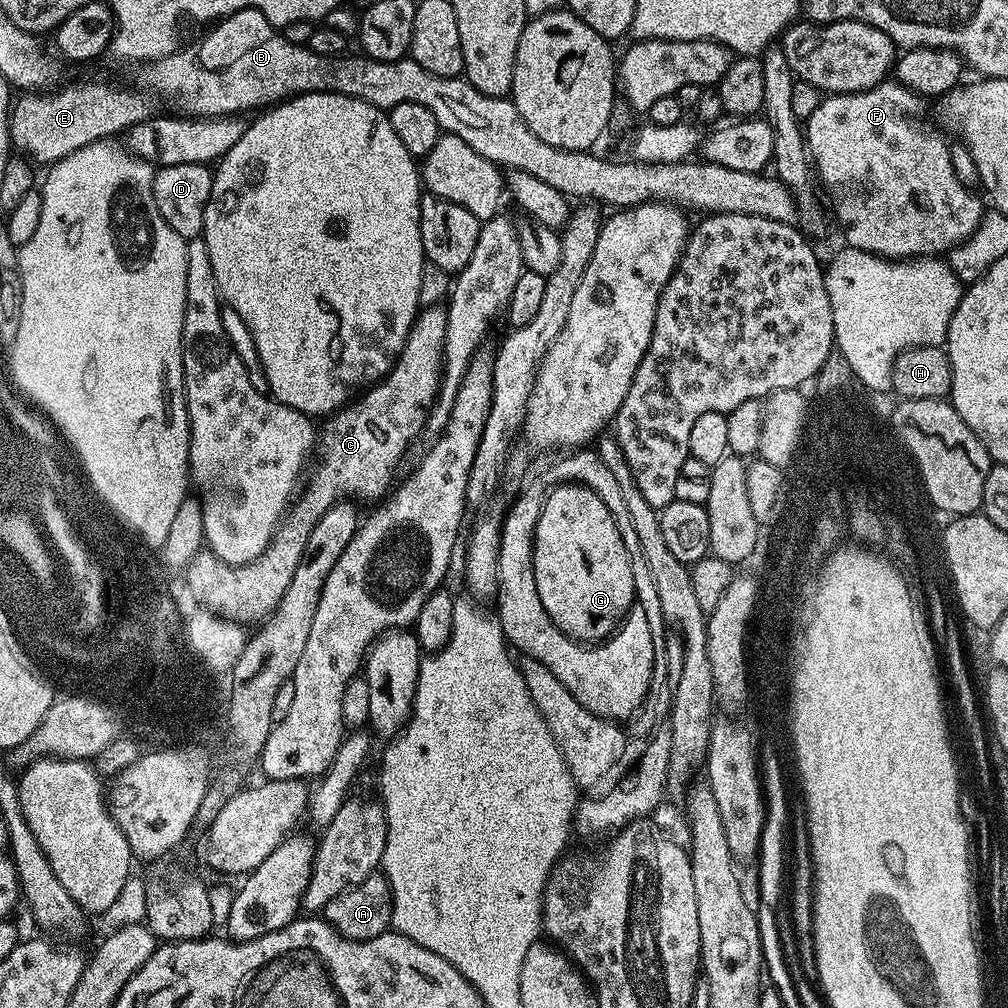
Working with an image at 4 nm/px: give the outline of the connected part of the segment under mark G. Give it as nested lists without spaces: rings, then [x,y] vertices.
[[[557,484],[549,491],[536,523],[532,561],[538,598],[542,598],[546,614],[550,614],[554,626],[561,628],[573,640],[599,642],[611,636],[636,600],[634,570],[626,542],[622,542],[622,534],[618,534],[618,526],[610,510],[606,510],[606,502],[602,502],[602,498],[584,484]]]

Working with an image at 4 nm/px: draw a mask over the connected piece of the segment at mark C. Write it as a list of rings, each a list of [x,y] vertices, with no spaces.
[[[428,306],[423,309],[417,315],[416,320],[412,323],[412,329],[410,334],[406,338],[406,342],[402,346],[400,351],[400,356],[396,360],[395,364],[392,365],[392,368],[388,372],[388,375],[384,377],[383,380],[371,385],[363,393],[364,396],[359,400],[359,398],[353,399],[351,402],[344,405],[336,412],[332,413],[331,416],[327,417],[323,421],[324,429],[321,427],[318,432],[318,453],[320,452],[320,461],[315,464],[311,469],[312,472],[312,481],[307,484],[306,487],[299,493],[298,499],[288,508],[286,515],[283,517],[282,523],[279,528],[276,529],[276,533],[272,536],[272,541],[268,543],[268,548],[261,554],[258,559],[249,564],[227,564],[222,562],[216,557],[213,552],[207,550],[201,550],[197,553],[196,557],[192,560],[191,564],[188,565],[186,569],[186,575],[188,575],[188,588],[201,600],[203,607],[205,609],[211,610],[217,614],[223,614],[237,622],[249,622],[248,620],[260,620],[263,621],[265,618],[271,617],[272,613],[275,612],[276,607],[280,605],[280,599],[282,594],[286,594],[286,586],[290,586],[290,578],[294,578],[294,570],[298,570],[298,562],[302,558],[304,553],[304,547],[306,546],[306,538],[310,538],[310,530],[314,530],[314,526],[318,522],[318,518],[322,518],[322,514],[326,514],[326,510],[330,510],[330,506],[335,504],[338,500],[343,500],[345,498],[351,498],[353,501],[361,502],[360,500],[376,500],[379,501],[381,497],[385,495],[384,491],[392,484],[392,475],[396,472],[396,467],[400,464],[400,459],[408,452],[408,447],[412,444],[412,439],[421,431],[425,431],[428,415],[430,410],[434,406],[436,401],[436,395],[440,393],[440,373],[444,370],[444,343],[446,342],[446,320],[448,318],[448,309],[444,306]]]

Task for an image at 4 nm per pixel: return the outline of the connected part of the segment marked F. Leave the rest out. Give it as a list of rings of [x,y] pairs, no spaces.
[[[887,78],[864,92],[825,95],[821,99],[818,110],[814,110],[814,114],[810,114],[810,118],[806,122],[808,155],[814,165],[814,172],[819,183],[822,188],[822,183],[824,183],[824,188],[828,191],[829,198],[832,199],[832,208],[836,211],[836,220],[844,227],[843,243],[847,247],[857,248],[863,252],[873,252],[875,256],[882,256],[886,260],[910,260],[921,256],[939,257],[941,254],[951,252],[953,248],[959,248],[965,240],[970,238],[970,234],[974,234],[974,230],[978,230],[980,220],[986,211],[985,201],[983,199],[980,201],[972,193],[975,191],[969,185],[961,182],[958,174],[954,174],[954,162],[952,161],[952,149],[949,141],[944,141],[945,133],[939,127],[933,126],[931,128],[930,125],[923,124],[916,117],[916,111],[919,110],[920,104],[922,104],[921,97],[917,96],[916,93],[911,92],[906,86],[902,86],[899,80]]]

